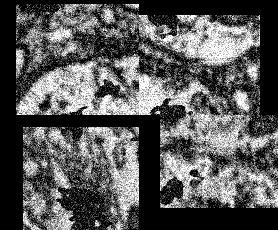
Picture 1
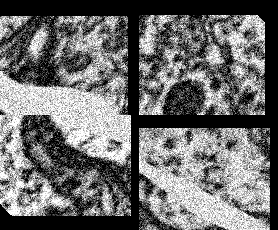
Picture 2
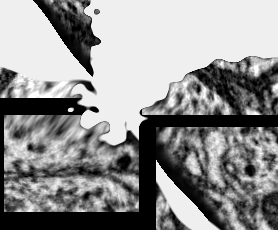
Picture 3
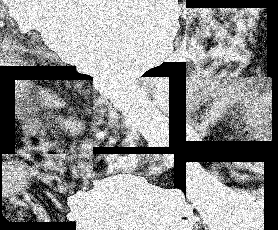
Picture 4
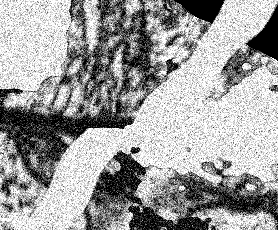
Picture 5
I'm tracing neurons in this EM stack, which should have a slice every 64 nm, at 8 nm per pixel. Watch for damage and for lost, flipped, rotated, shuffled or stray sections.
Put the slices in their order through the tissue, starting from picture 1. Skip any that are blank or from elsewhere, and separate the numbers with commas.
1, 2, 3, 4, 5

